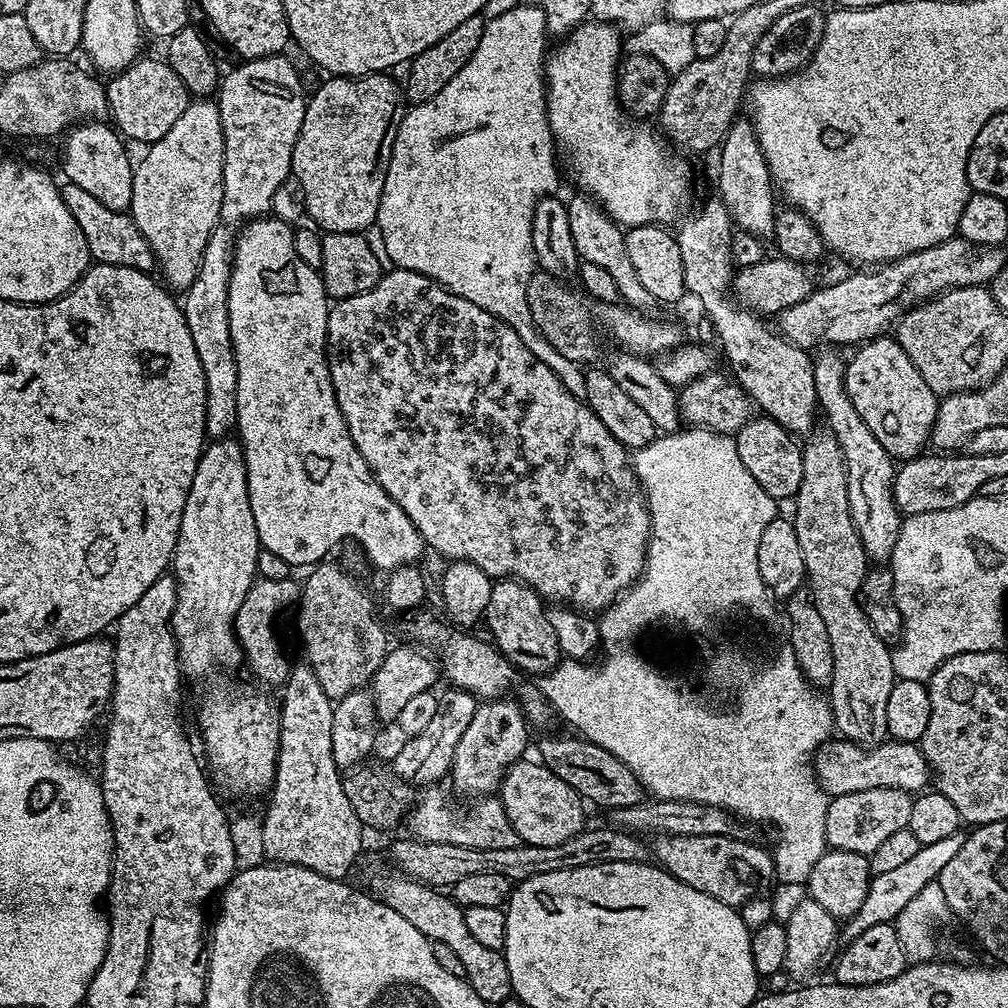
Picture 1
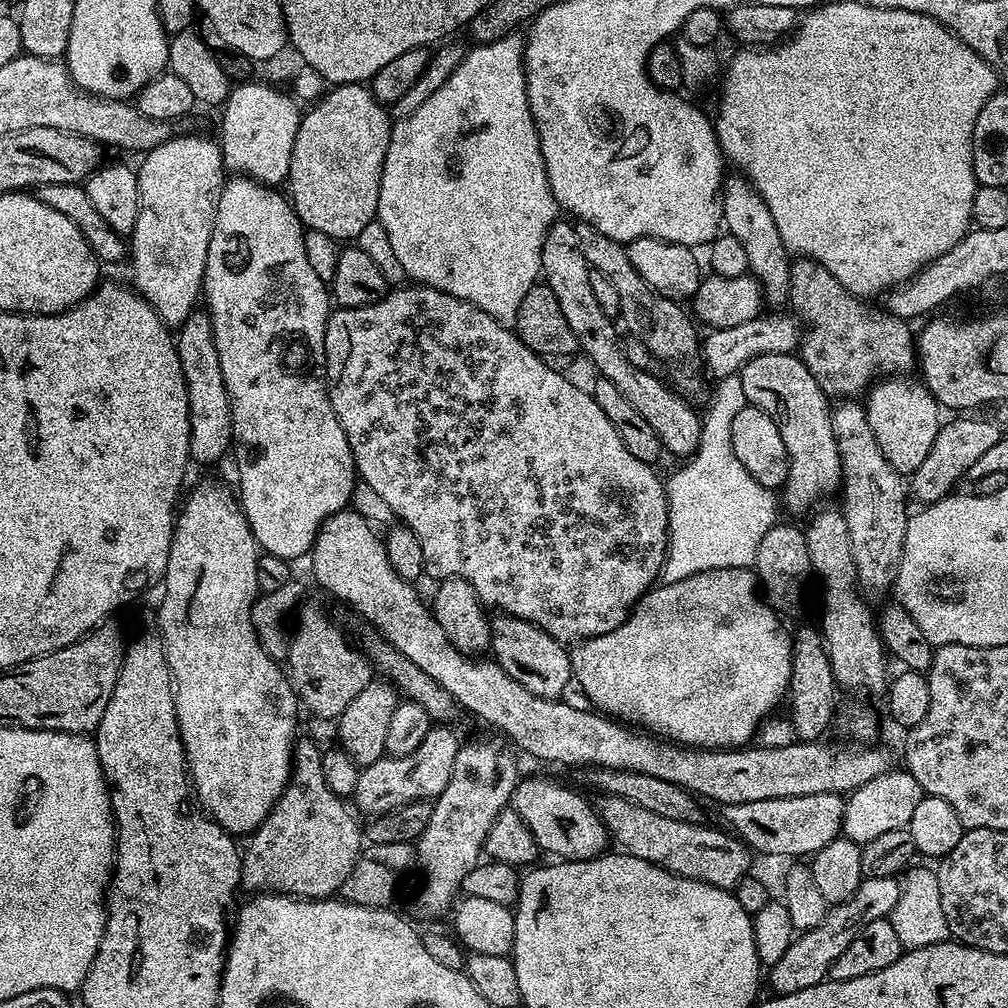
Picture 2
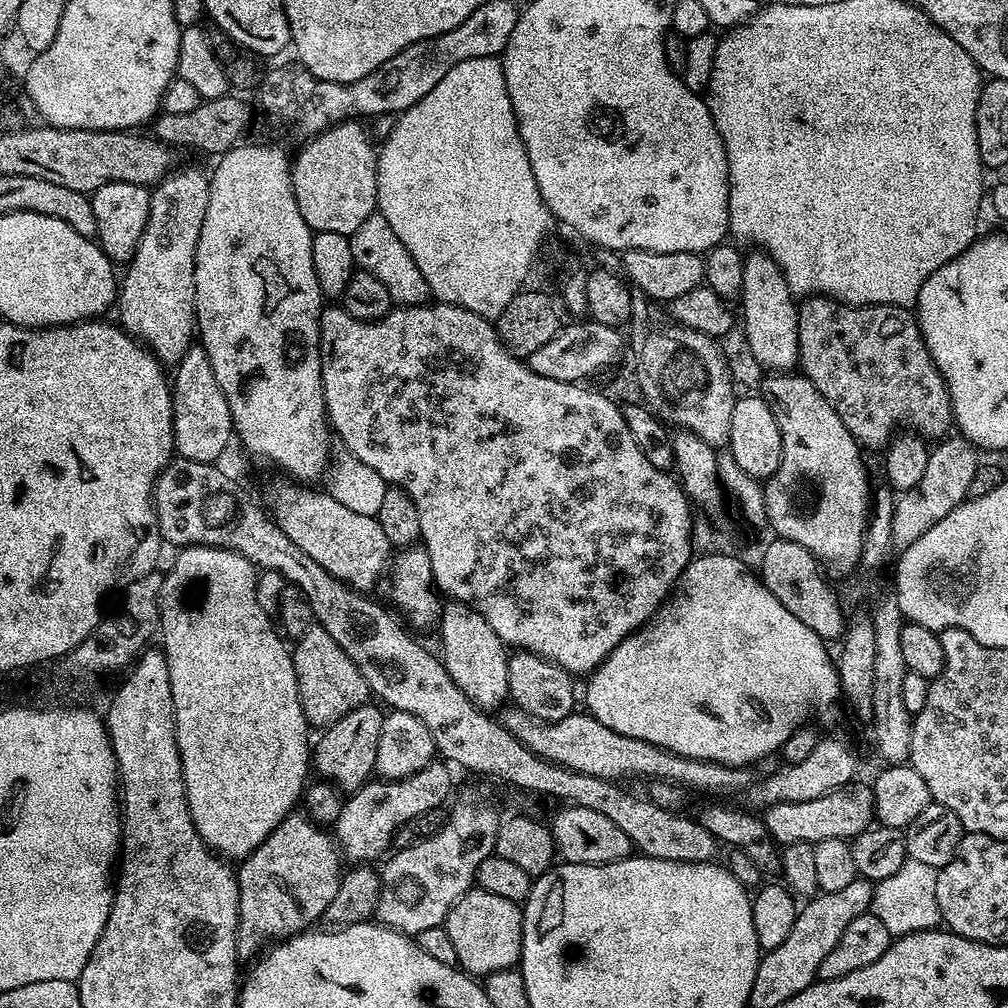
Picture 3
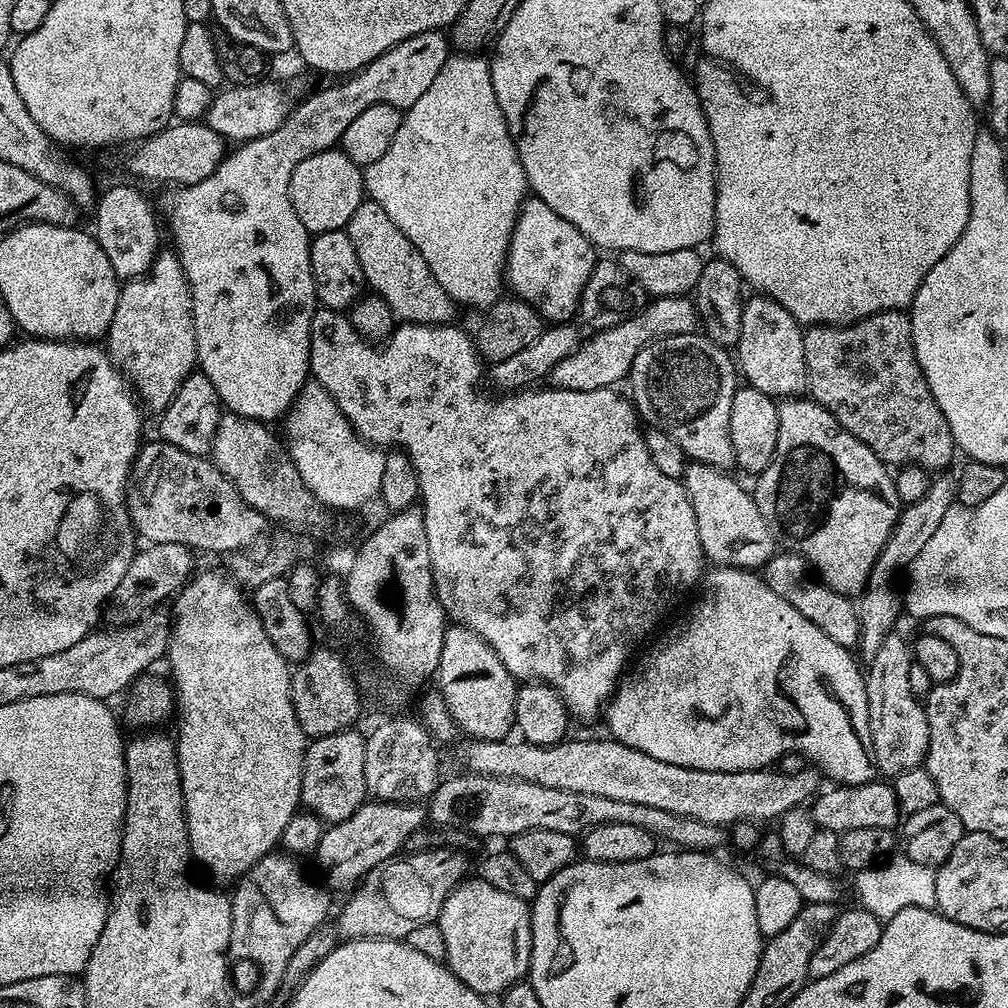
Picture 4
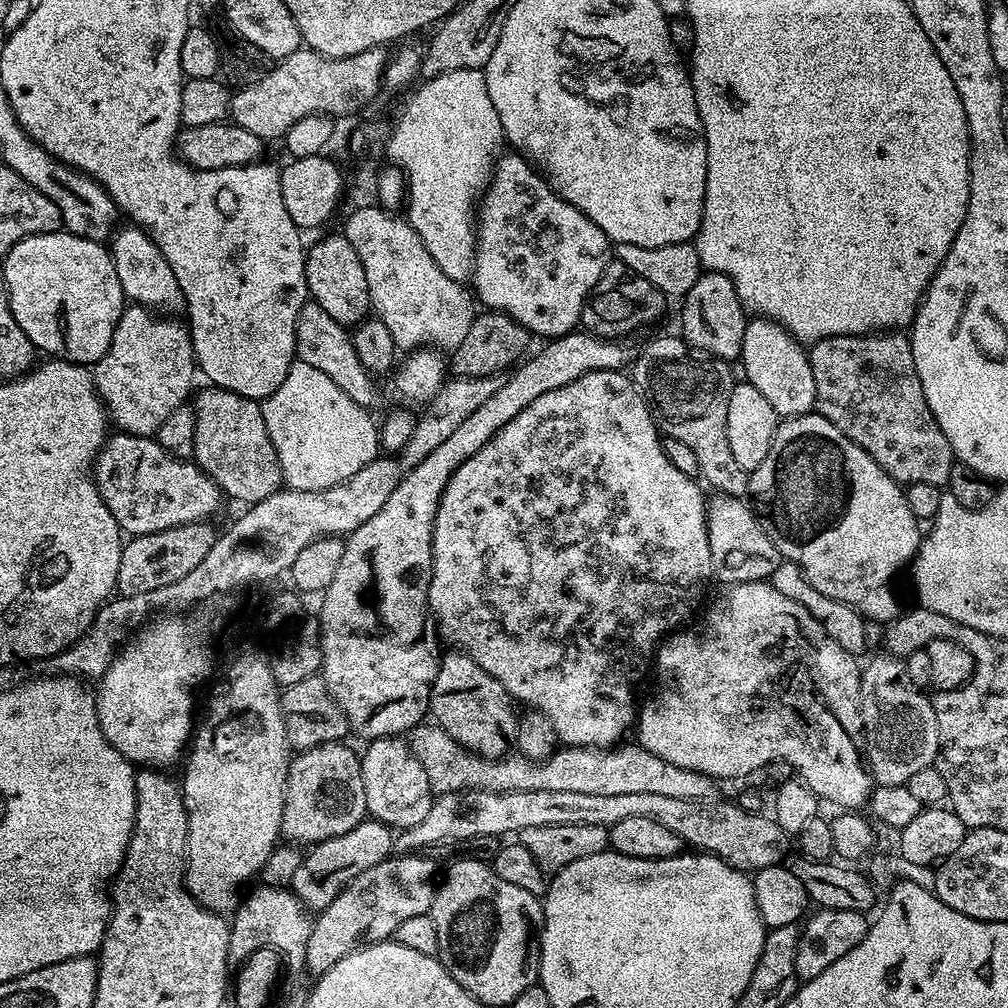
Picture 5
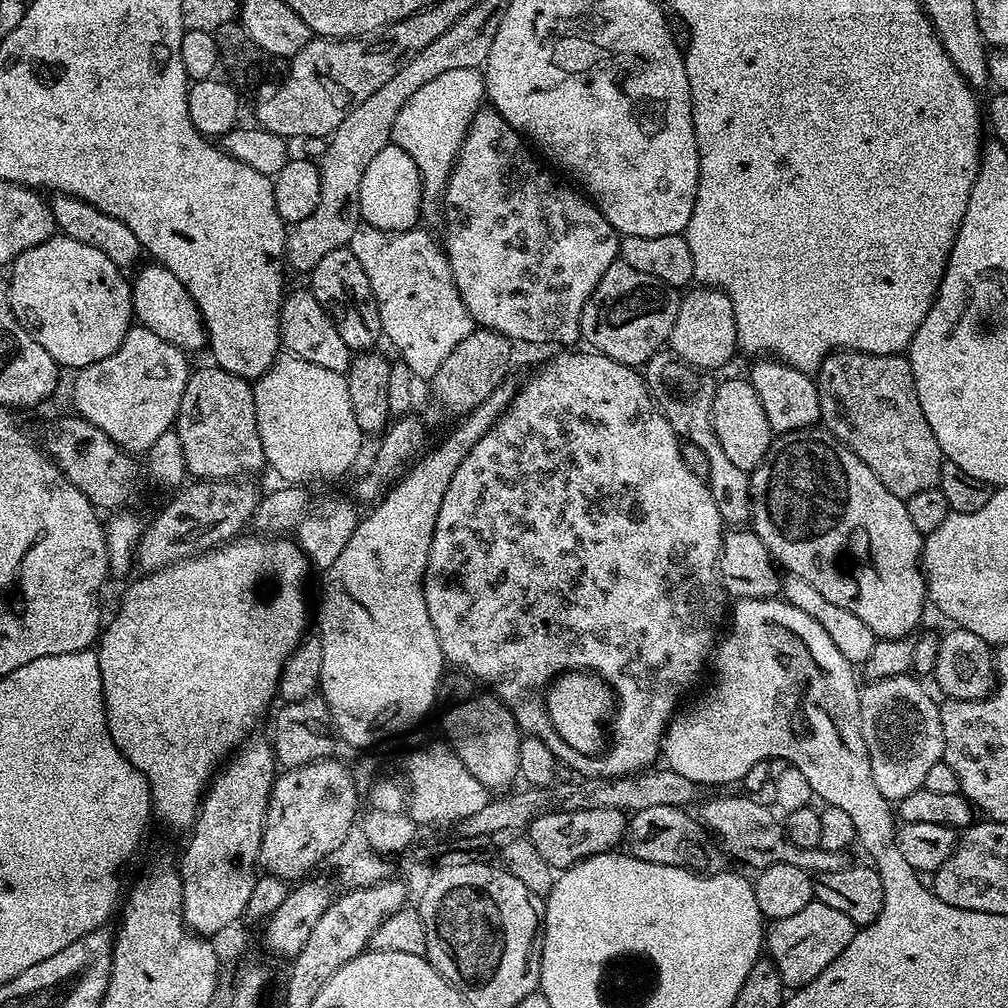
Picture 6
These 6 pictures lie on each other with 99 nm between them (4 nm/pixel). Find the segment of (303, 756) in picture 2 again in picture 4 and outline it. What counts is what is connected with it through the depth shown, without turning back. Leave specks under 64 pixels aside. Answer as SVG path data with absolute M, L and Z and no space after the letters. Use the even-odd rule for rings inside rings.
M273 850L254 862L254 866L235 881L236 889L230 892L232 921L228 956L232 960L249 960L258 966L260 977L250 993L250 999L256 1004L268 1004L278 996L286 962L290 962L294 950L298 950L333 911L329 889L319 888L300 864L297 857Z

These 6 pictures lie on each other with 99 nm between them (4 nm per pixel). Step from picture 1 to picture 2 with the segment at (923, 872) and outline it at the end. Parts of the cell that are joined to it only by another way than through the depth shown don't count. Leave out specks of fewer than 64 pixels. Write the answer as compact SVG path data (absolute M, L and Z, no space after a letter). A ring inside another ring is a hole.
M870 876L861 880L858 890L854 890L850 899L831 905L827 909L827 916L816 928L801 931L793 939L790 950L786 950L786 954L782 954L778 962L771 964L766 972L767 987L769 984L775 995L785 996L798 990L806 990L806 986L823 984L829 979L828 971L834 958L838 958L838 954L842 954L842 950L846 950L846 946L854 942L856 933L864 927L866 921L882 920L890 916L899 900L900 888L901 881L894 876Z

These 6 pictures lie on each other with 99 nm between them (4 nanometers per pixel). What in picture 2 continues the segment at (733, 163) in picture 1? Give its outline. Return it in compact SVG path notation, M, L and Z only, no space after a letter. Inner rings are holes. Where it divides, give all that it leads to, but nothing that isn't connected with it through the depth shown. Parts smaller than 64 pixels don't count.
M729 175L724 181L723 227L731 236L738 238L746 249L748 272L756 277L765 301L771 304L784 304L788 298L788 283L790 282L790 253L778 234L778 226L774 216L756 192L756 187L743 175Z

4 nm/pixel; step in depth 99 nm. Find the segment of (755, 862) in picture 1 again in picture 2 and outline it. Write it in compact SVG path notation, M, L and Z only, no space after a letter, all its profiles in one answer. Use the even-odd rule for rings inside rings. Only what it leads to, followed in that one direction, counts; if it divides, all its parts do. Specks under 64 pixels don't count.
M601 795L599 799L600 821L606 826L609 837L615 843L617 840L627 855L642 858L676 876L685 876L729 890L735 889L740 879L749 875L753 853L748 845L735 835L719 827L707 828L708 824L704 822L691 824L664 818L626 798Z

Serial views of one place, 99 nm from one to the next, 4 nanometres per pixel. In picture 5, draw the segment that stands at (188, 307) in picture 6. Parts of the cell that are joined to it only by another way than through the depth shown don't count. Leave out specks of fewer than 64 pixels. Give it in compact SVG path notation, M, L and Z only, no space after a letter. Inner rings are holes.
M117 227L110 241L112 261L118 270L118 282L122 282L125 301L157 314L176 314L176 311L181 311L184 308L182 286L178 286L178 278L174 278L170 262L162 258L158 246L154 246L154 242L142 229L127 227Z

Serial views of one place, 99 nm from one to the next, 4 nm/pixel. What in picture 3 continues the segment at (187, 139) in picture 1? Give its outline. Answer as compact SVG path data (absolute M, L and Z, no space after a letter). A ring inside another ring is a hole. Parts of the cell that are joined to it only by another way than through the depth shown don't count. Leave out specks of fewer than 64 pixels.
M200 168L169 171L150 192L146 230L118 288L118 323L124 331L150 346L156 359L175 366L194 343L196 328L196 243L208 205L210 176Z

